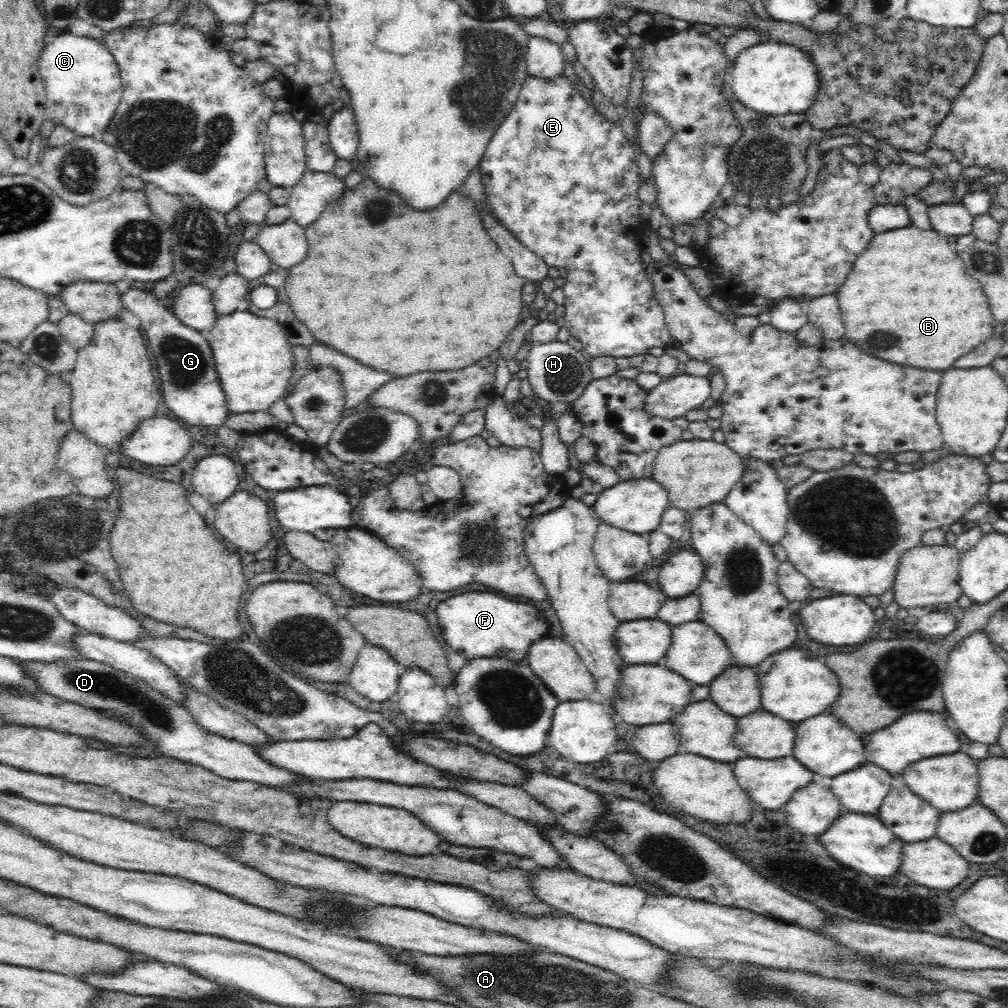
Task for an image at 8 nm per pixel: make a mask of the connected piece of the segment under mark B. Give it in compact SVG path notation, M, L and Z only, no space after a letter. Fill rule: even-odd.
M910 224L904 228L874 234L870 244L862 250L862 254L855 258L846 280L842 282L842 286L835 293L838 306L840 307L841 319L845 326L844 338L852 341L854 346L858 347L862 352L870 354L874 358L884 358L884 360L894 362L897 365L904 364L904 366L914 366L914 368L924 368L924 370L950 369L954 360L958 360L960 356L972 352L976 346L986 342L998 332L982 286L976 279L970 278L970 275L966 276L966 272L963 260L958 256L954 247L948 244L947 237L945 235L941 236L934 229L920 229Z

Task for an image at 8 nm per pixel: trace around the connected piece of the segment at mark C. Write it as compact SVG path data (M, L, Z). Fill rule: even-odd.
M71 32L63 33L52 38L44 46L39 58L38 69L47 94L46 120L68 127L79 137L98 136L102 130L106 130L110 118L116 112L122 94L119 68L106 44L86 36L74 36Z

